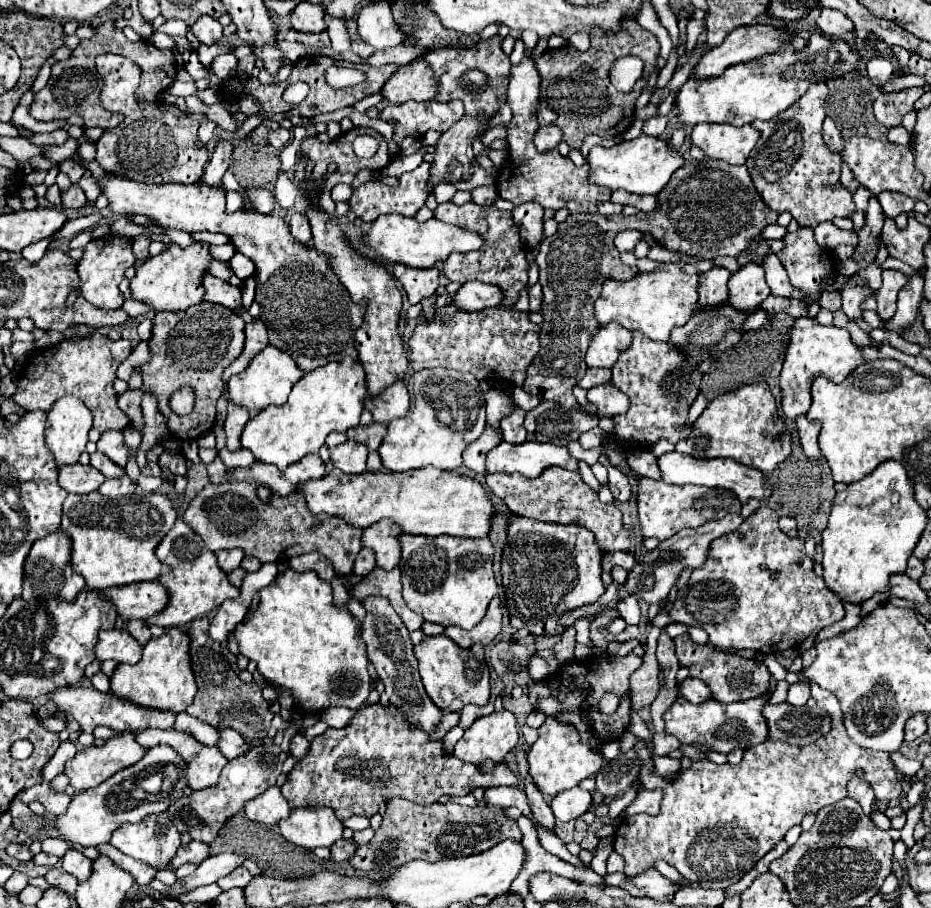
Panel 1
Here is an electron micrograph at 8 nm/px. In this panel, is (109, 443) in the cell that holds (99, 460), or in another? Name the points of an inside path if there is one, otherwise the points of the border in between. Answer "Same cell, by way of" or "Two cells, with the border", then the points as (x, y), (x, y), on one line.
Two cells, with the border (98, 450), (104, 453), (104, 455), (106, 455), (108, 459), (111, 459), (116, 465), (119, 465), (120, 467), (124, 468)

